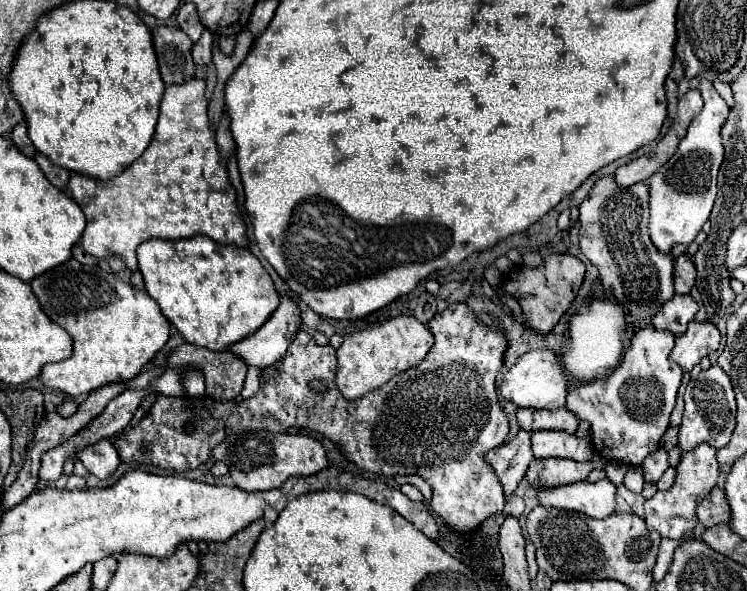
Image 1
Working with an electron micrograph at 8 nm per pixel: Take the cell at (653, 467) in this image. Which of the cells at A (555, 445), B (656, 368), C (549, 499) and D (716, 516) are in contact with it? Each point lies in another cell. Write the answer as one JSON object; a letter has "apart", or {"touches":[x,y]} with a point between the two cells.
{"A":"apart","B":{"touches":[648,455]},"C":"apart","D":"apart"}

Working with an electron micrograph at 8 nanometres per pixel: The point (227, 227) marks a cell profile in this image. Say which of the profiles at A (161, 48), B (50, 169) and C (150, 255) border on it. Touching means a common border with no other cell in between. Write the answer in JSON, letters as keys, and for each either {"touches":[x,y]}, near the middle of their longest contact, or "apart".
{"A":{"touches":[179,83]},"B":{"touches":[67,181]},"C":{"touches":[184,237]}}

